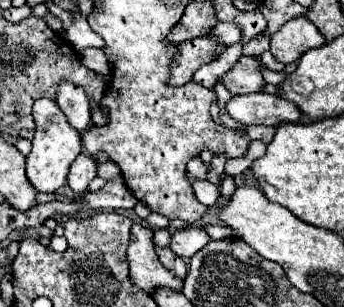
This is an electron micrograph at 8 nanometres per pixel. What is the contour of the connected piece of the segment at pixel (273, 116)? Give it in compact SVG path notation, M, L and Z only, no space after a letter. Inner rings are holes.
M248 93L236 95L226 103L226 113L244 125L278 125L298 123L302 113L298 107L278 95Z

